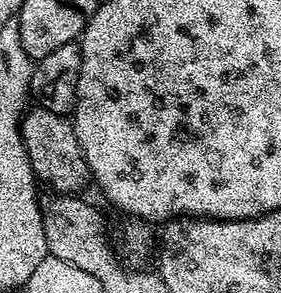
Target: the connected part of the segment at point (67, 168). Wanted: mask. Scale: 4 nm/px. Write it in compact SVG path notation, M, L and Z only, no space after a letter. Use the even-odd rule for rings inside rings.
M30 107L25 115L21 117L21 138L25 141L27 158L33 167L33 174L42 185L50 184L54 193L63 196L77 196L88 184L91 184L91 173L83 150L79 146L79 138L73 129L73 121L69 116L60 116L46 108Z

